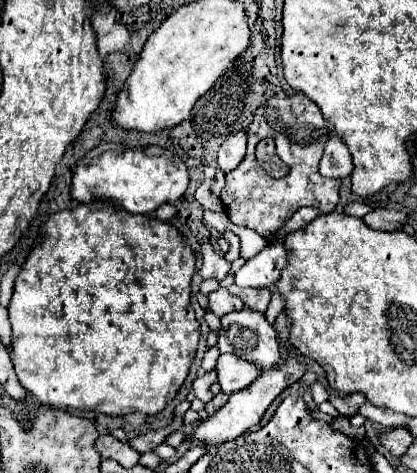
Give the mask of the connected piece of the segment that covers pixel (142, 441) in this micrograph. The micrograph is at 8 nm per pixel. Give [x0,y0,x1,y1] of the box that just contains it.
[129,415,183,453]

